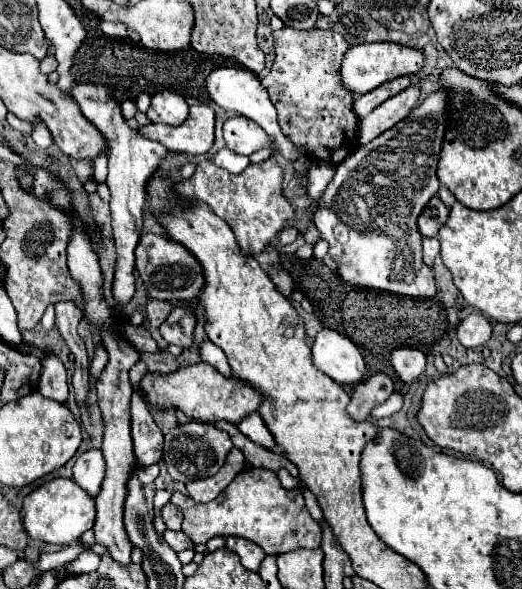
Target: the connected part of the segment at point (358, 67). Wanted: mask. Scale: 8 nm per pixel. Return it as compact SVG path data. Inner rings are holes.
M363 43L363 45L355 45L347 51L345 63L341 67L343 87L355 91L357 95L363 95L363 93L373 91L375 87L379 87L379 85L383 85L391 79L419 73L423 63L425 63L423 51L413 49L413 47L403 47L399 43Z

